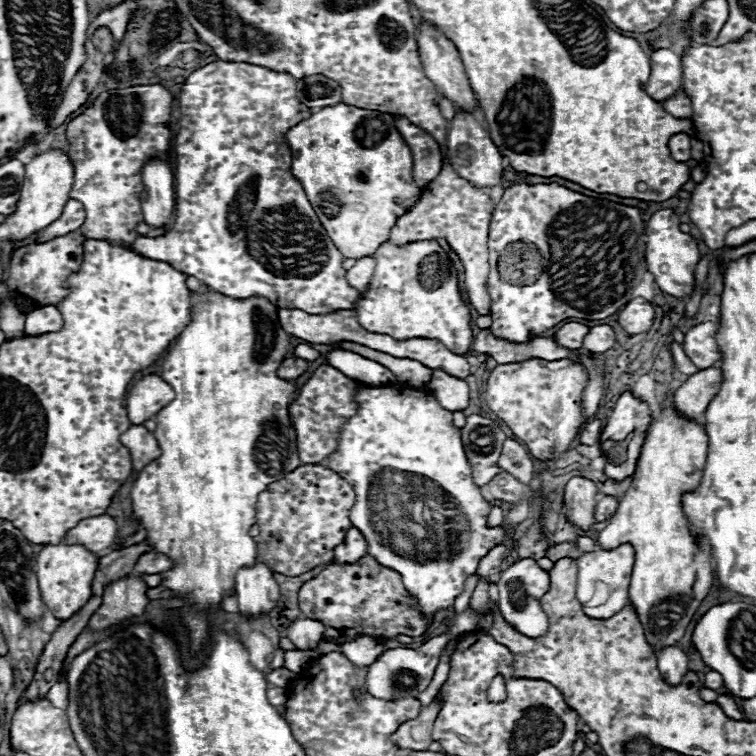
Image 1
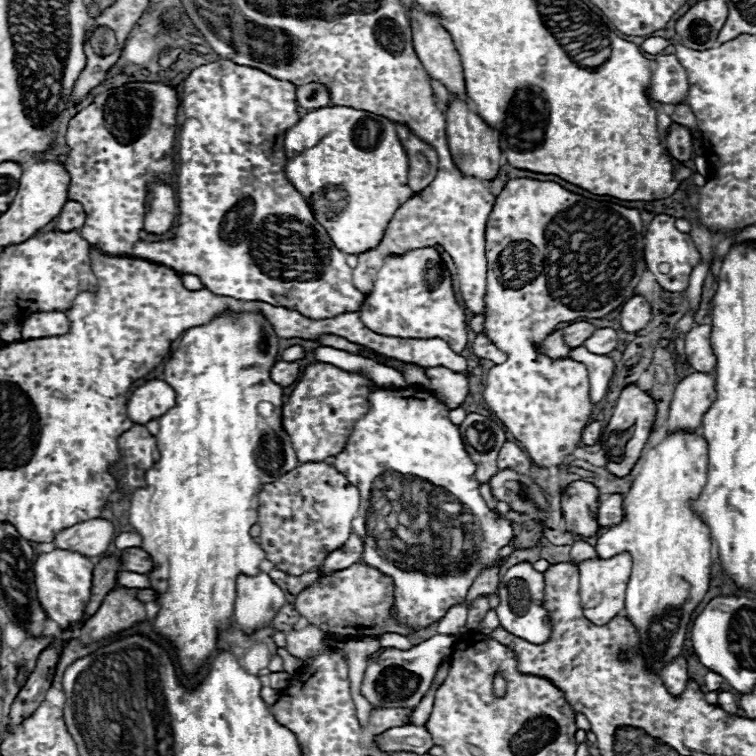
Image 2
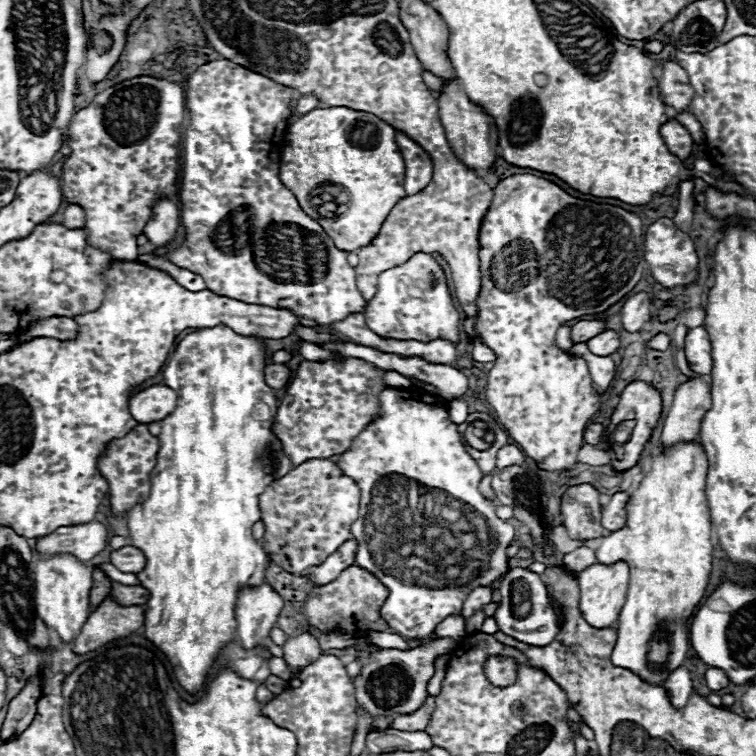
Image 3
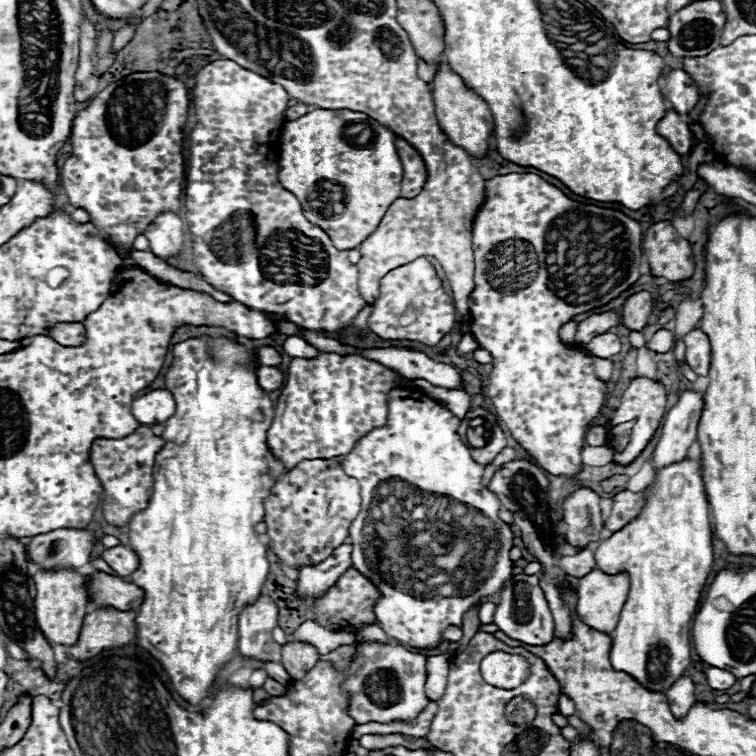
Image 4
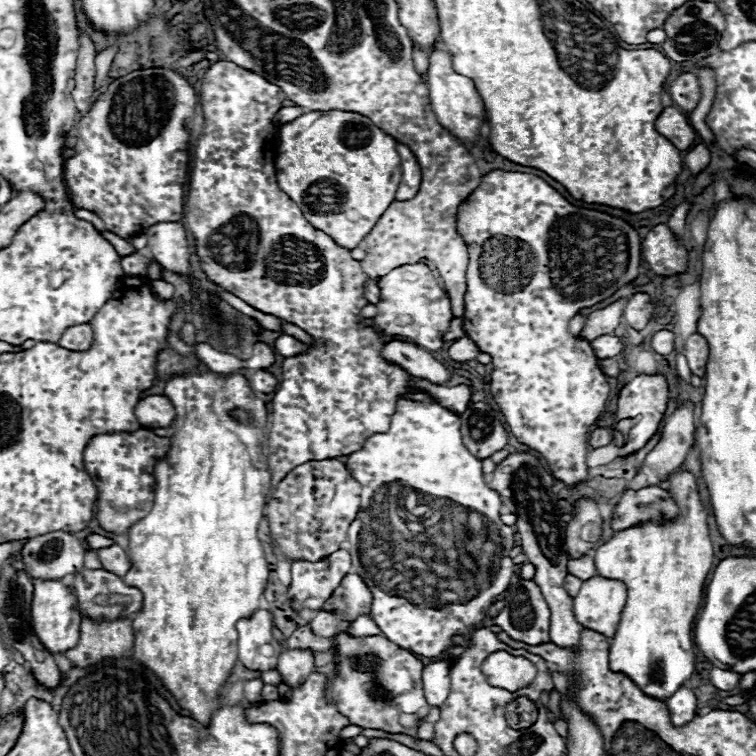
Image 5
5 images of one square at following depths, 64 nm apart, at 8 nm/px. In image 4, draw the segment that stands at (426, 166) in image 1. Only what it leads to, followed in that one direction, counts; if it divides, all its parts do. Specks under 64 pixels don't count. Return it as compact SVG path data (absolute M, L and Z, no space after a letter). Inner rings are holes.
M396 138L396 150L400 152L404 176L402 176L402 198L414 198L420 194L426 182L426 164L422 156L402 138Z

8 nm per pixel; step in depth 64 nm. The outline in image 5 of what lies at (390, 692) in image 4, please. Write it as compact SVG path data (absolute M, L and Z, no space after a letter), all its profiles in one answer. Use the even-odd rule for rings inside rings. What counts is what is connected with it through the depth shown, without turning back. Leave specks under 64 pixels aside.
M336 610L334 612L318 612L308 622L310 630L316 636L322 636L322 638L336 636L336 640L334 640L336 676L330 680L328 696L332 698L332 702L338 704L338 712L342 716L346 716L348 722L354 724L354 726L384 730L388 734L406 734L406 736L416 738L418 726L422 724L422 720L430 712L430 706L428 706L428 702L424 698L424 690L422 690L422 668L424 668L424 664L410 650L392 644L384 636L352 636L348 632L348 628L342 626L342 624L346 624L346 622L342 620L340 612L336 612Z

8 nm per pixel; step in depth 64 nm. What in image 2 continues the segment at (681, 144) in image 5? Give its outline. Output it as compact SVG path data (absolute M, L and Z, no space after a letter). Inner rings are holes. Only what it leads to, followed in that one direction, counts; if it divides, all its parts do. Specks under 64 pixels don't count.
M672 124L672 128L668 128L668 136L666 136L666 144L670 154L684 162L692 158L692 134L688 128L680 126L680 124Z

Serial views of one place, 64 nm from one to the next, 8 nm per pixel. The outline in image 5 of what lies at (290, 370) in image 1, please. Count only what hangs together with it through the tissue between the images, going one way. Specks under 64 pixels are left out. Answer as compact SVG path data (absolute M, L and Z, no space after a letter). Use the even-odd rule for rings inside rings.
M248 370L248 374L252 374L252 378L250 378L250 388L252 390L262 392L262 394L270 394L270 392L276 390L278 380L270 372L264 372L264 370Z

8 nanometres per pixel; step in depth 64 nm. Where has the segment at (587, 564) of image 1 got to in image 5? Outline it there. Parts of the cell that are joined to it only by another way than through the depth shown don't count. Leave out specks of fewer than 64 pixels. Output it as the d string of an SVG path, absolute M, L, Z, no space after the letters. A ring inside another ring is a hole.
M594 576L584 580L580 592L574 596L574 616L584 628L614 638L624 602L626 588L622 582Z

